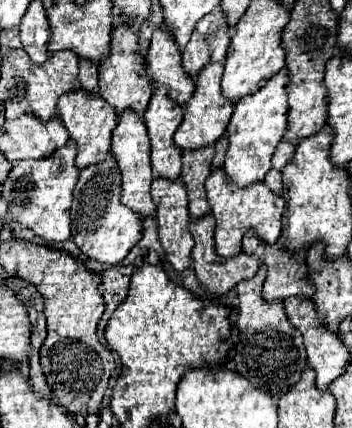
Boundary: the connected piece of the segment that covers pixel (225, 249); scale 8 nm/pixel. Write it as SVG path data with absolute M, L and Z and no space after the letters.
M214 170L208 180L206 180L206 198L210 204L210 210L216 218L216 230L214 230L214 240L216 240L216 254L222 258L232 258L240 252L242 236L248 230L254 230L260 240L266 244L276 244L280 238L282 230L282 212L284 212L284 198L276 196L264 182L258 182L254 186L238 188L230 186L226 182L224 170Z

